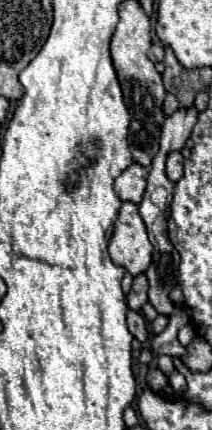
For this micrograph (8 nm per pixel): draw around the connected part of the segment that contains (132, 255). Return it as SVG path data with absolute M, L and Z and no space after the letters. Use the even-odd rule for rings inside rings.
M122 203L108 251L112 261L134 277L148 269L152 261L152 243L148 241L146 225L134 203Z

